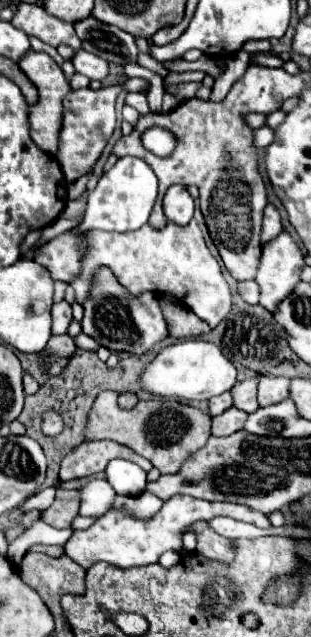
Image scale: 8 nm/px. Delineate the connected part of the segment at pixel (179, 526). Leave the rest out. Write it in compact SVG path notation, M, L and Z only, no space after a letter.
M176 494L170 500L164 502L162 510L150 518L150 520L136 520L124 512L110 510L102 518L98 518L88 530L74 532L72 538L66 542L66 554L78 562L82 568L90 568L94 562L102 560L118 568L132 568L132 566L146 566L160 560L160 556L168 550L178 552L180 556L186 556L188 550L184 548L182 536L186 528L190 528L194 522L210 520L214 516L230 516L248 524L254 524L258 528L270 528L270 520L266 514L250 510L240 504L228 504L228 502L208 502L198 500L192 496Z

